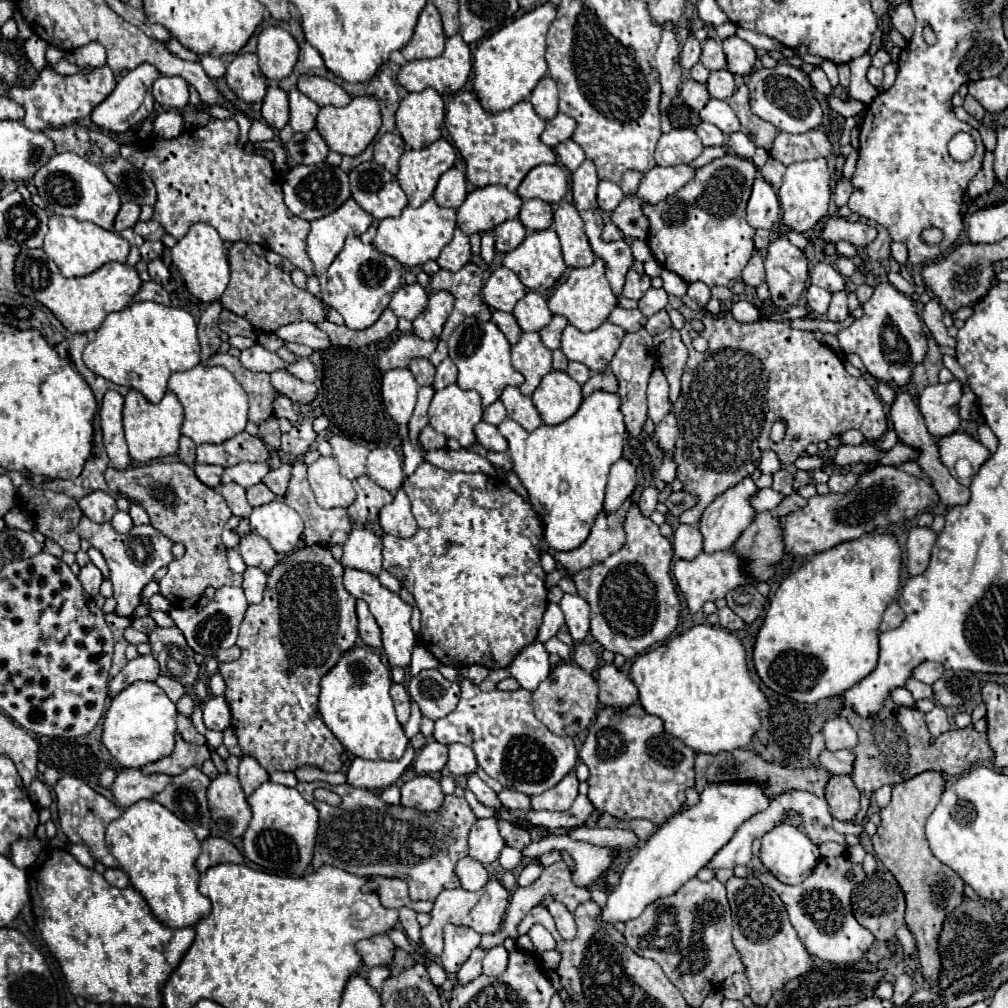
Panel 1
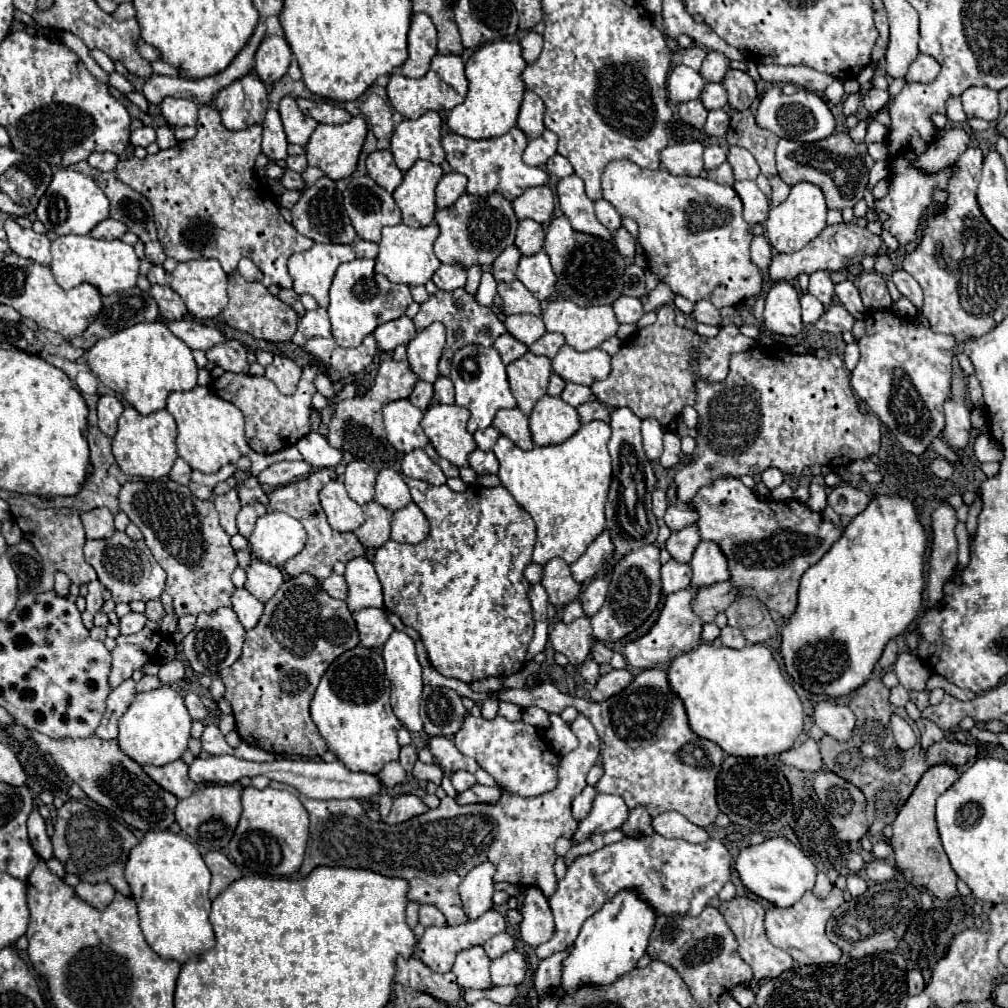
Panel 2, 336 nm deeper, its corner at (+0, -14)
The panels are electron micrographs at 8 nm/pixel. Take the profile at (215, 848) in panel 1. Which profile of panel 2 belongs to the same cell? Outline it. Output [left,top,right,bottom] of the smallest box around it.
[205,852,243,900]

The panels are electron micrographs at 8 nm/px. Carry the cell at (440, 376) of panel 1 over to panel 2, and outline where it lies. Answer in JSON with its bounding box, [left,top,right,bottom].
[435,376,453,404]

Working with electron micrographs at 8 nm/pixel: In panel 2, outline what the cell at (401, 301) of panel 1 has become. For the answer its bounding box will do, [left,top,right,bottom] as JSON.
[373,316,417,350]

